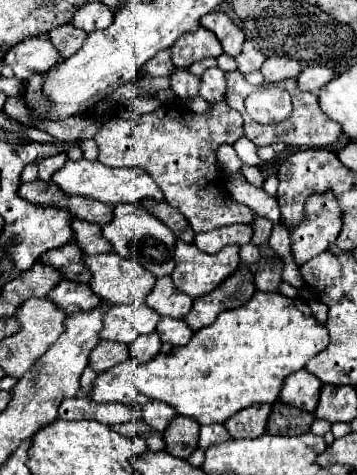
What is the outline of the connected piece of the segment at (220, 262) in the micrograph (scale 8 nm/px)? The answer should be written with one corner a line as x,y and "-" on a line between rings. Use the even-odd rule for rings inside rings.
175,242
175,270
171,274
177,290
191,298
209,294
239,266
239,248
225,246
217,254
205,254
195,244

